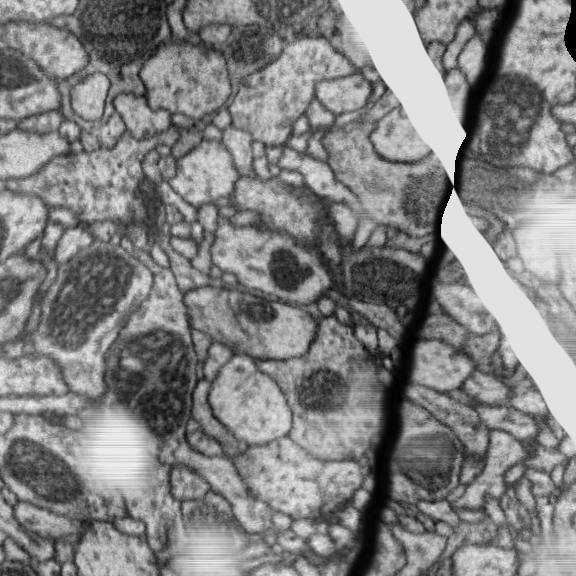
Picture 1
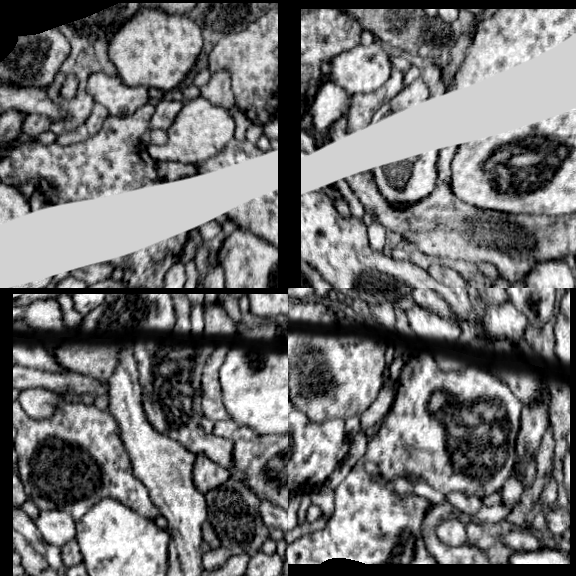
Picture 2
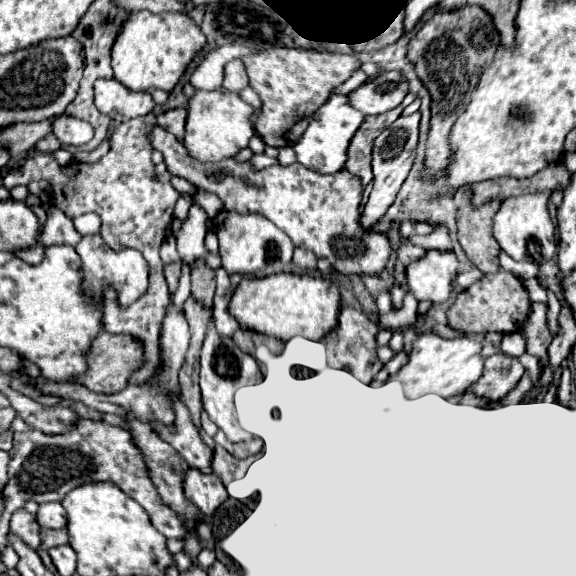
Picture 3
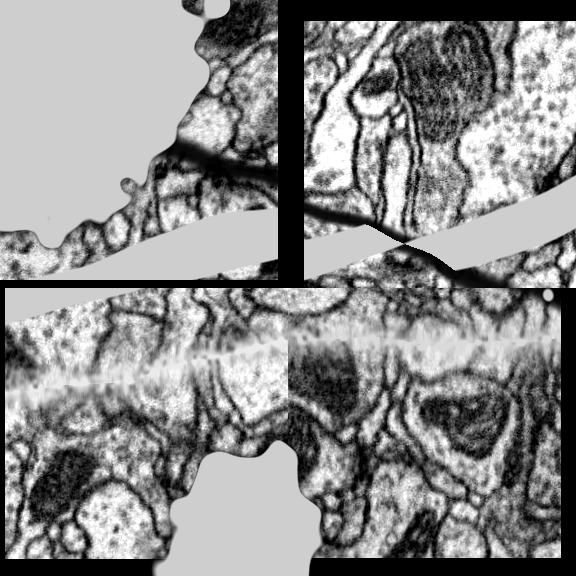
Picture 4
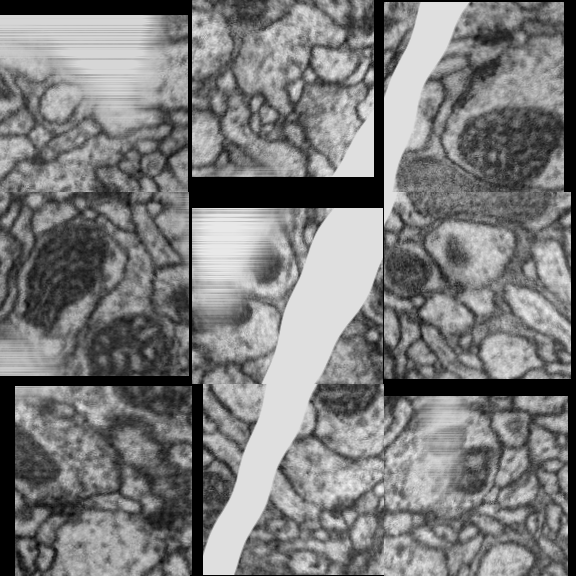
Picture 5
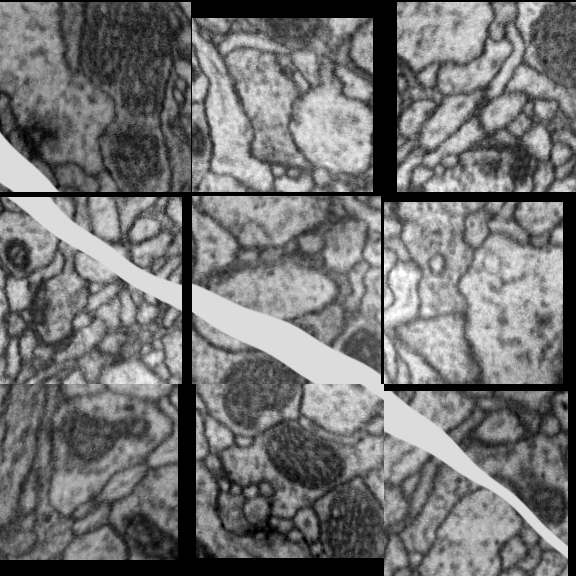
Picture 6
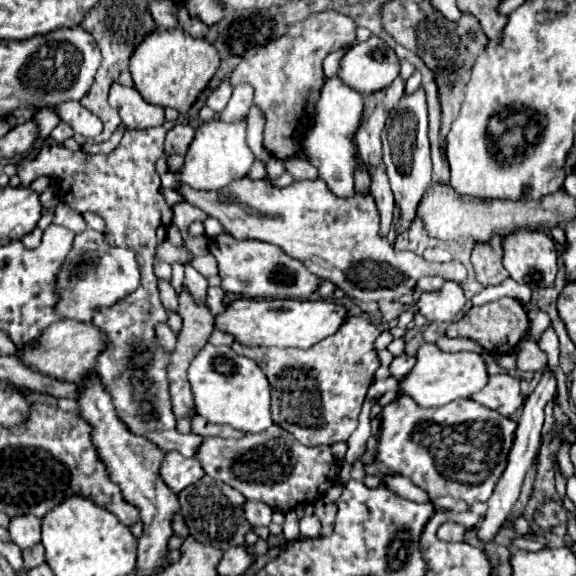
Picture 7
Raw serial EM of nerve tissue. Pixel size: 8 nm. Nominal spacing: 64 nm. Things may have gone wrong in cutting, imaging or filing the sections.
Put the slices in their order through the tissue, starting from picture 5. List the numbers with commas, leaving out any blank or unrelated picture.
5, 1, 2, 7, 3, 4, 6

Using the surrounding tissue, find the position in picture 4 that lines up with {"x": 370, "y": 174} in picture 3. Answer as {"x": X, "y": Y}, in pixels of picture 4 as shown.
{"x": 378, "y": 196}

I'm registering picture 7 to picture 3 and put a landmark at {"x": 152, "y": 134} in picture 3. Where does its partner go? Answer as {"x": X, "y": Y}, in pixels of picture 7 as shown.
{"x": 159, "y": 148}

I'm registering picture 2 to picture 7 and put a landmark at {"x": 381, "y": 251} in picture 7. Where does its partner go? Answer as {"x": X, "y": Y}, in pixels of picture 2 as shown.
{"x": 379, "y": 263}

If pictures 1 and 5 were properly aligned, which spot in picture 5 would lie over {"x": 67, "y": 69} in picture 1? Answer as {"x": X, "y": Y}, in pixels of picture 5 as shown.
{"x": 36, "y": 81}

